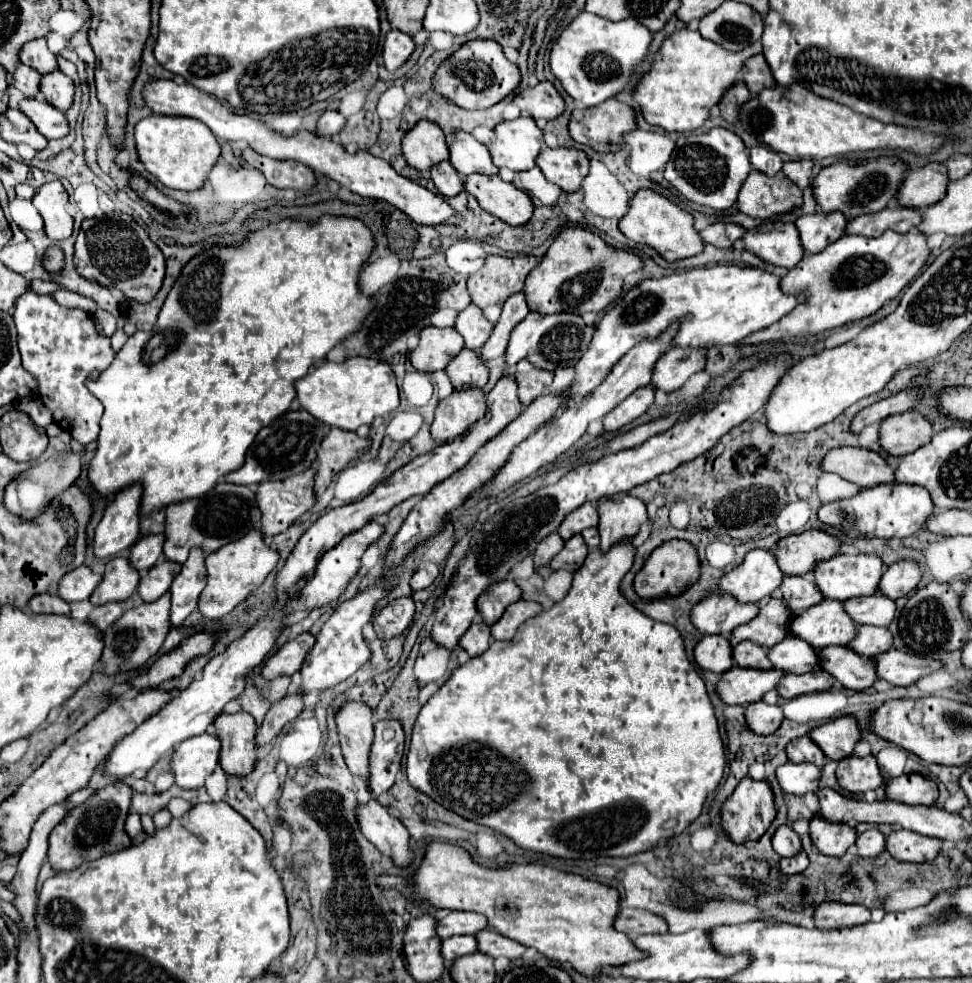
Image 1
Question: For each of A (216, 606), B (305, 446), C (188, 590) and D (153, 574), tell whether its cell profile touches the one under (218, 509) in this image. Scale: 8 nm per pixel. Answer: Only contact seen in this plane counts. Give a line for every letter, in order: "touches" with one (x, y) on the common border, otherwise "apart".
A: touches (232, 541)
B: touches (238, 484)
C: touches (190, 551)
D: touches (172, 560)

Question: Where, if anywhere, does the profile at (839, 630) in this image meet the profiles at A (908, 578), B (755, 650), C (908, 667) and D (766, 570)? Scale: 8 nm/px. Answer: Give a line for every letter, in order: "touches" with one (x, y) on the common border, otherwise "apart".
A: apart
B: apart
C: apart
D: apart

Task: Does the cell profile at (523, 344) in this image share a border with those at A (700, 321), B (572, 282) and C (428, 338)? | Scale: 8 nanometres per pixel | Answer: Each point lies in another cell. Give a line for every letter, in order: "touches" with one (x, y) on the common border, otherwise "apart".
A: touches (587, 346)
B: touches (555, 312)
C: apart

